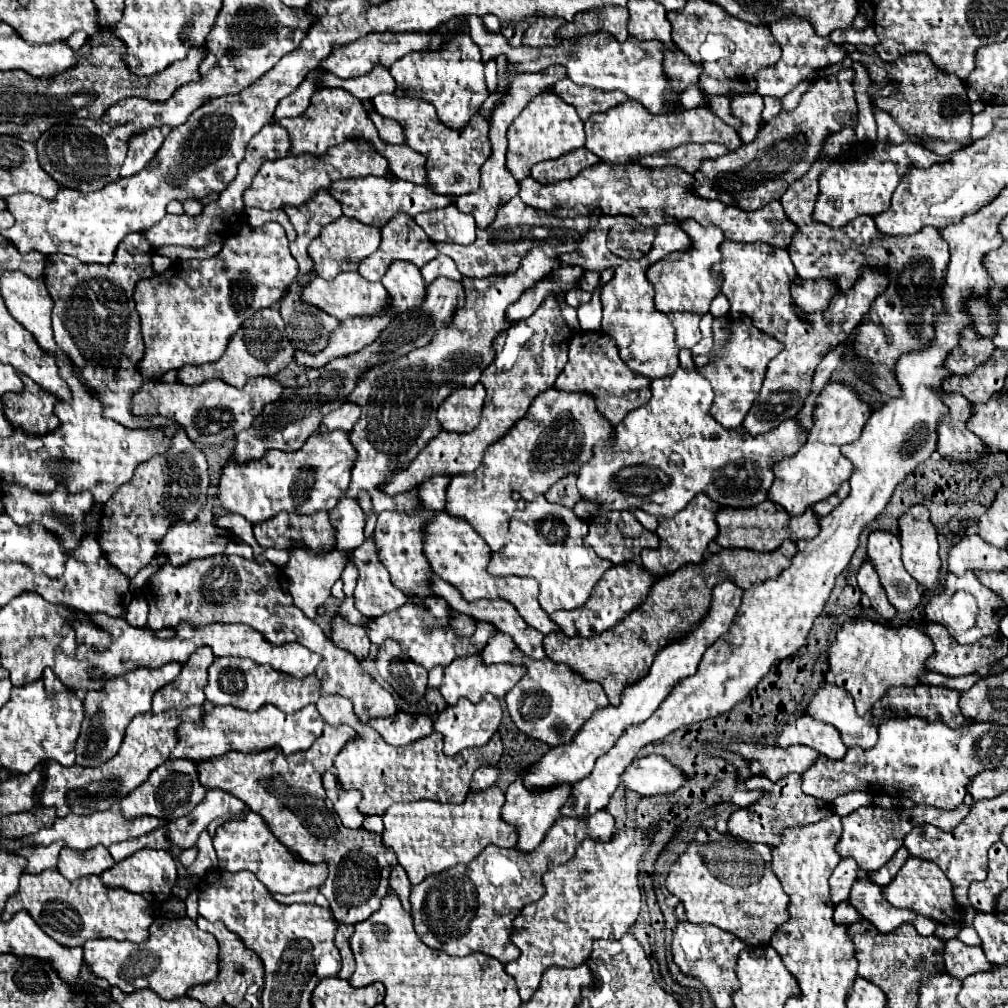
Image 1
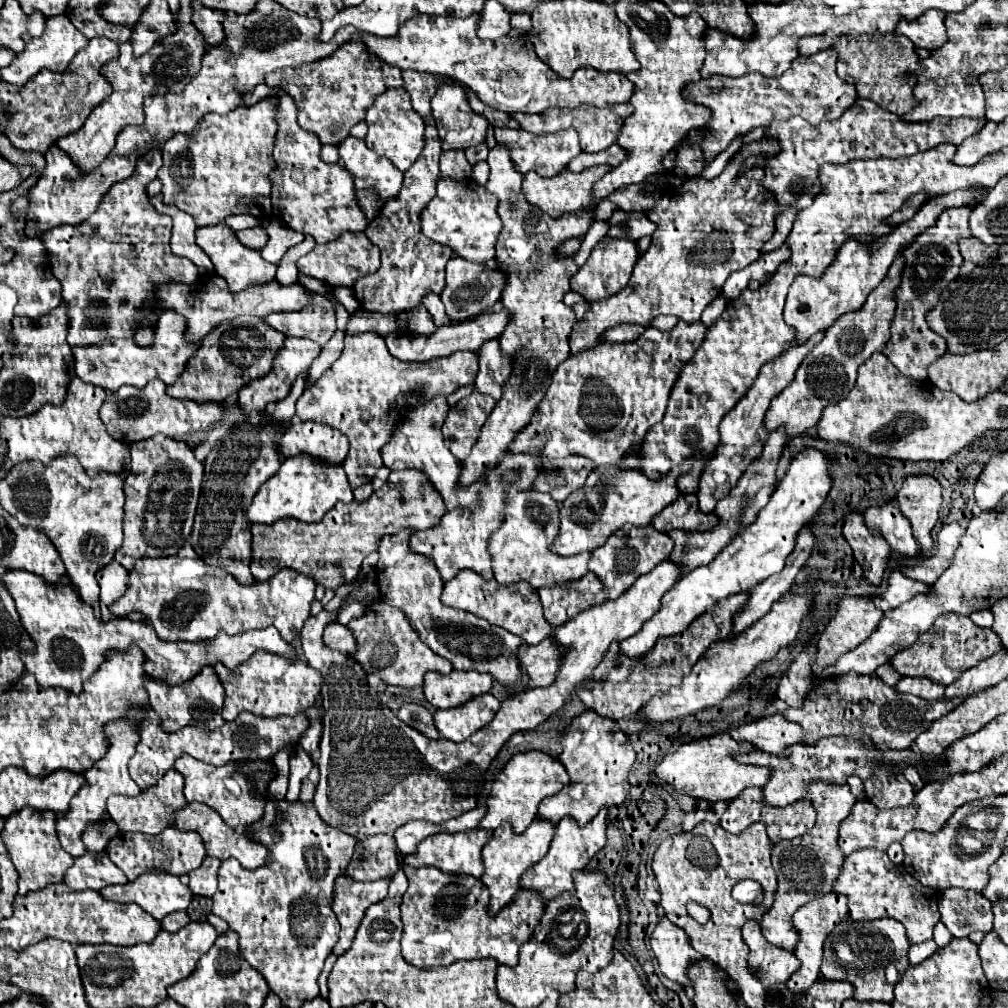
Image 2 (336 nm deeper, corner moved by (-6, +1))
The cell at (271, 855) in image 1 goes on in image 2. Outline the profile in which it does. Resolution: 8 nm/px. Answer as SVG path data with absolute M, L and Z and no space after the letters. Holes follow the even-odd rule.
M189 802L183 810L177 812L175 816L175 826L181 828L181 830L197 830L205 842L205 850L207 850L207 856L215 856L219 860L227 860L227 858L235 858L239 860L239 864L247 870L255 870L263 864L267 864L269 860L269 850L259 844L259 842L253 842L251 838L247 838L245 834L241 832L235 832L231 826L227 826L223 822L223 818L219 818L219 814L215 814L215 810L211 810L211 806L207 804L199 804L199 802Z

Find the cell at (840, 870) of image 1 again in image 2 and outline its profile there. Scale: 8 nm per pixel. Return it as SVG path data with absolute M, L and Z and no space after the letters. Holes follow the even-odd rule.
M835 892L819 898L819 902L813 900L813 902L805 904L803 908L799 908L795 912L795 916L793 916L795 928L801 934L797 950L795 950L795 956L801 960L801 968L787 982L787 990L791 990L793 994L803 994L803 990L807 990L819 978L819 966L821 966L821 956L823 956L823 942L833 932L833 928L839 922L843 922L847 916L849 916L847 914L847 898L843 898L843 894L835 894Z

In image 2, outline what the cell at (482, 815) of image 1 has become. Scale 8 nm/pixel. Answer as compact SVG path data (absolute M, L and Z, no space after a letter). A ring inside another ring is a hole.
M465 830L465 832L455 832L455 834L435 834L431 838L425 838L415 854L407 856L407 864L413 868L421 866L437 866L443 872L449 874L471 874L471 876L483 876L483 858L481 850L489 842L493 830Z

